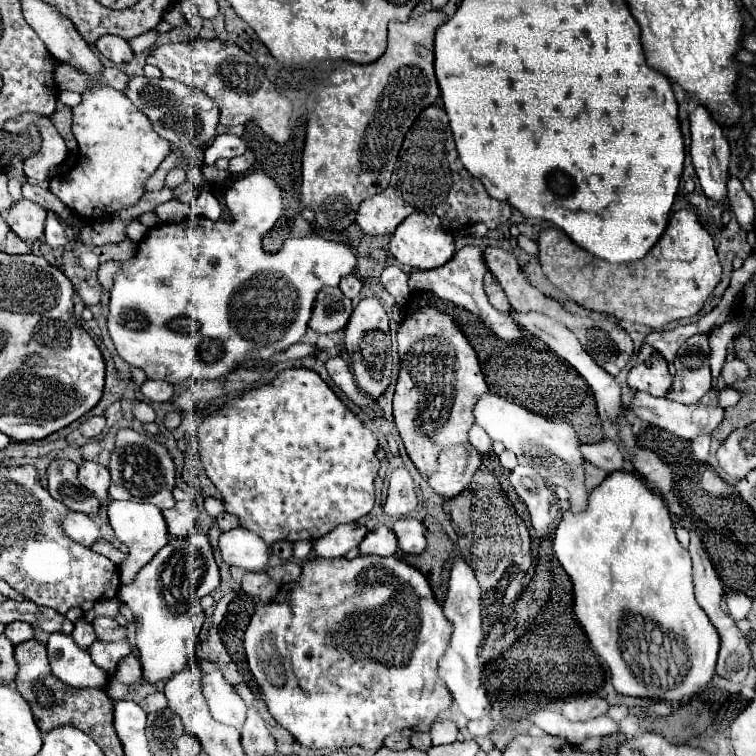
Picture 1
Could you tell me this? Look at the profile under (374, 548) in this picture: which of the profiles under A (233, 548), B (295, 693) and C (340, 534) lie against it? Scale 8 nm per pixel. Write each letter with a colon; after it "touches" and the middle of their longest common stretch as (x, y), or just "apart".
A: apart
B: touches (377, 555)
C: touches (362, 538)

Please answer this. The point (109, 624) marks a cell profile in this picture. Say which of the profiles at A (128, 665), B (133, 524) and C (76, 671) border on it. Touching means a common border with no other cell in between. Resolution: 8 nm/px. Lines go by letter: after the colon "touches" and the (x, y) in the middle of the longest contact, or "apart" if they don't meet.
A: apart
B: apart
C: apart

